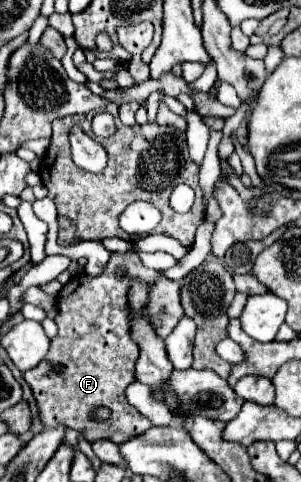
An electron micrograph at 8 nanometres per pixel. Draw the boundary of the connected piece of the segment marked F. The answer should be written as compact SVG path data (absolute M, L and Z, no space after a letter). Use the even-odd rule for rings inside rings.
M132 252L111 253L102 276L76 276L76 286L71 286L70 279L58 294L58 314L54 318L58 334L52 338L44 360L24 374L24 380L34 392L40 422L46 428L66 424L68 428L82 432L88 442L104 438L122 444L152 426L146 416L126 404L124 396L126 386L134 382L134 366L140 352L130 336L132 308L128 290L134 278L148 282L148 302L142 308L142 314L150 318L160 338L166 338L178 324L178 318L184 316L178 282L162 276L162 272L146 268ZM120 270L124 270L124 278L118 278ZM100 406L110 410L110 418L104 422L92 420L92 412Z

